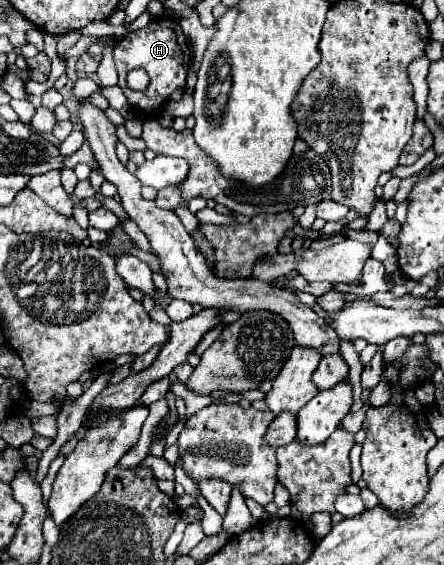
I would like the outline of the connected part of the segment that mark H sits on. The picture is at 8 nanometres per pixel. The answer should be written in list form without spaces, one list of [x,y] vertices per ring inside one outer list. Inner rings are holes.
[[[156,18],[146,28],[130,32],[126,38],[122,38],[122,42],[114,48],[112,54],[114,54],[118,78],[120,78],[118,86],[122,88],[124,96],[128,98],[128,104],[142,112],[158,114],[162,110],[162,106],[168,102],[170,94],[174,90],[184,88],[184,84],[186,84],[186,74],[188,74],[188,66],[190,66],[190,50],[188,50],[188,42],[186,42],[186,36],[182,34],[180,24],[178,24],[178,34],[176,34],[172,18]],[[134,68],[144,68],[148,72],[150,86],[146,92],[134,92],[126,86],[126,74]]]

